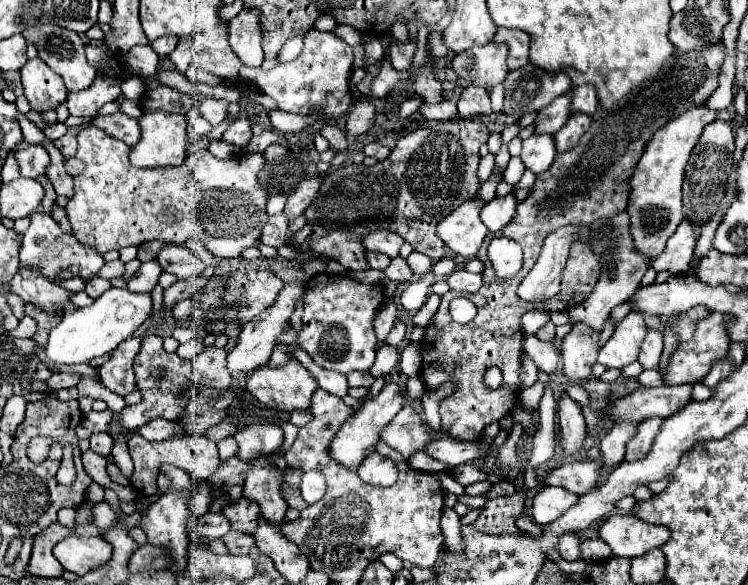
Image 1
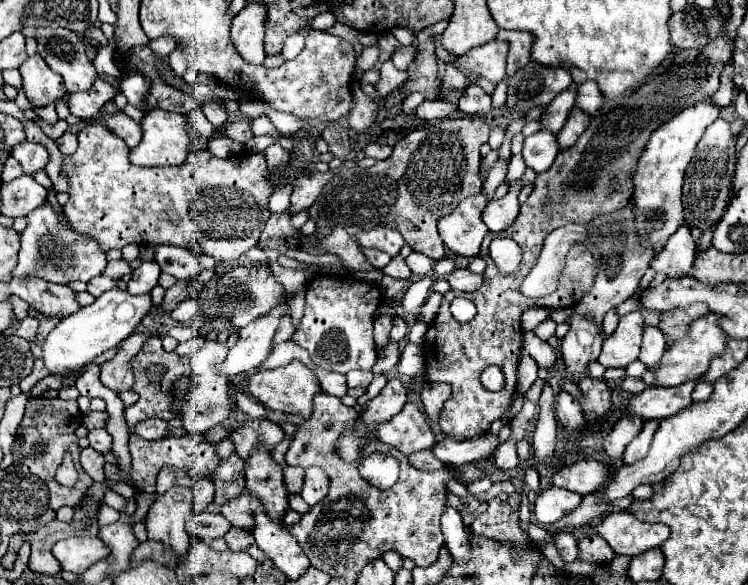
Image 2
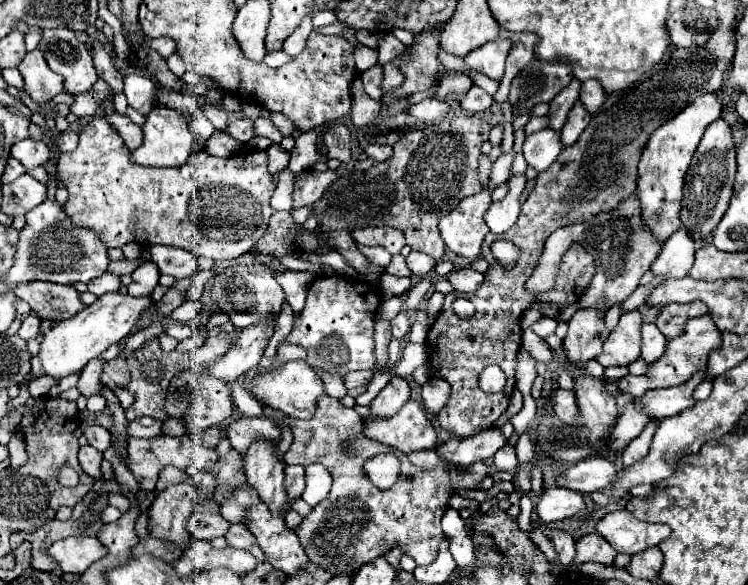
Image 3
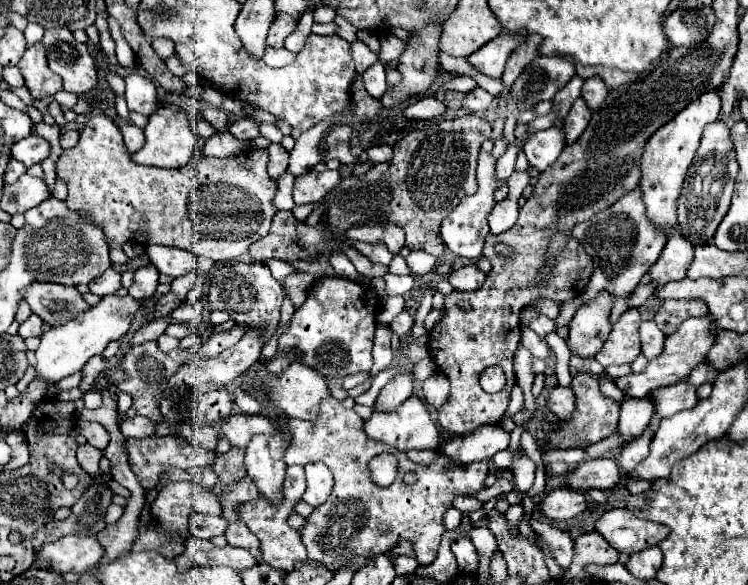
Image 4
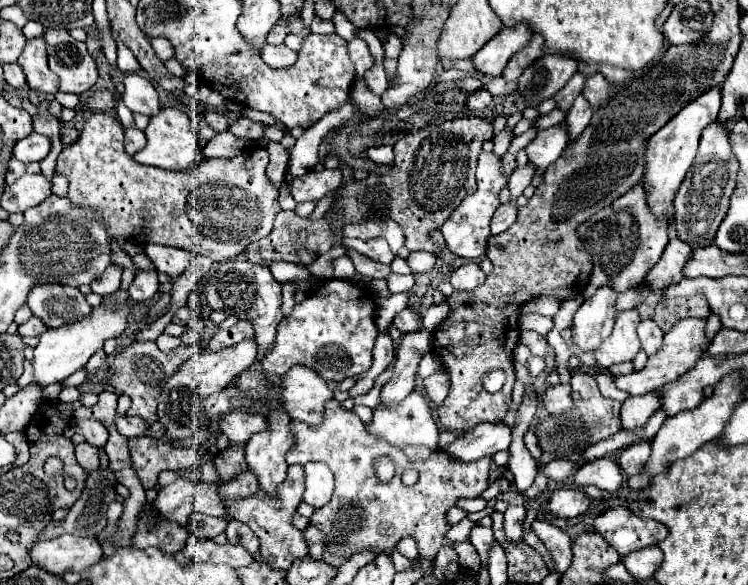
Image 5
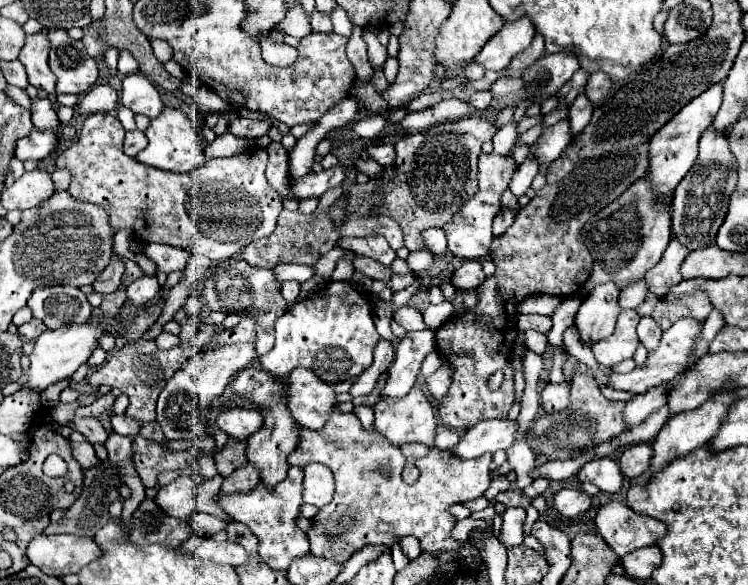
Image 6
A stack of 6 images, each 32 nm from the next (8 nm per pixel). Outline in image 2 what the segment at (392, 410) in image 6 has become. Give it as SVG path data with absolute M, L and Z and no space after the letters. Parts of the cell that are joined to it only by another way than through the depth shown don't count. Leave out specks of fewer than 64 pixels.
M406 402L404 408L392 420L378 424L372 436L404 452L406 456L418 450L432 448L436 444L436 436L430 428L428 418L414 402Z

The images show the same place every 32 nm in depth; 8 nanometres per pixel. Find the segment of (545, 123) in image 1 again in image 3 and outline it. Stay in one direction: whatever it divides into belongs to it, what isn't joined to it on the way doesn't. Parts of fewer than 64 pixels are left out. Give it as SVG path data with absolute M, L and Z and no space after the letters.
M572 80L566 88L562 88L556 98L550 102L550 128L554 130L560 130L572 104L578 100L578 94L580 94L580 86L582 82L580 80Z

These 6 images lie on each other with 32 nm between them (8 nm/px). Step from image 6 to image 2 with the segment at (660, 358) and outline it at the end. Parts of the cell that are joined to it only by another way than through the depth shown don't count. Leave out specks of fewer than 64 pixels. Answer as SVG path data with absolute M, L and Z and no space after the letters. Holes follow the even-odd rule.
M706 314L704 318L698 318L690 324L690 332L688 336L676 340L670 344L668 352L662 356L662 360L652 368L652 372L656 374L656 384L654 386L678 386L684 384L692 378L700 378L700 374L704 374L708 370L710 358L714 354L720 354L724 350L724 338L726 334L720 330L718 326L718 318L716 314ZM626 376L624 380L622 380L622 384L620 384L620 388L624 390L624 392L628 392L628 394L632 394L632 396L636 396L636 394L640 394L640 392L644 392L646 388L648 388L648 384L642 380L642 378L632 378L632 376Z

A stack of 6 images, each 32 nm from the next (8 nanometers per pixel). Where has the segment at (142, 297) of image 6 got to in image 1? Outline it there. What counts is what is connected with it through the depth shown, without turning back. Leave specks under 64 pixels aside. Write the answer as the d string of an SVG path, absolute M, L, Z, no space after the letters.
M156 260L142 262L142 266L138 268L138 272L130 278L128 290L134 292L134 294L150 292L158 284L158 276L160 274L162 274L162 268L160 268L160 264L156 264Z

